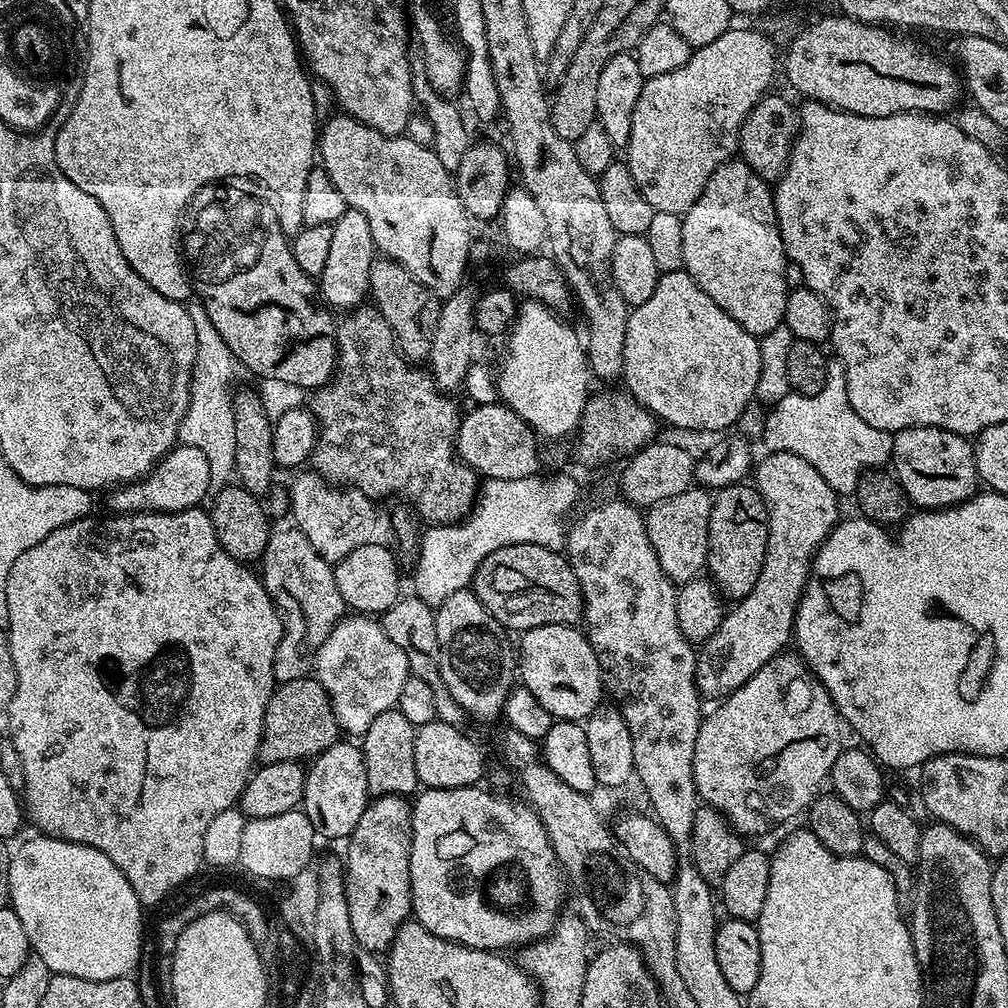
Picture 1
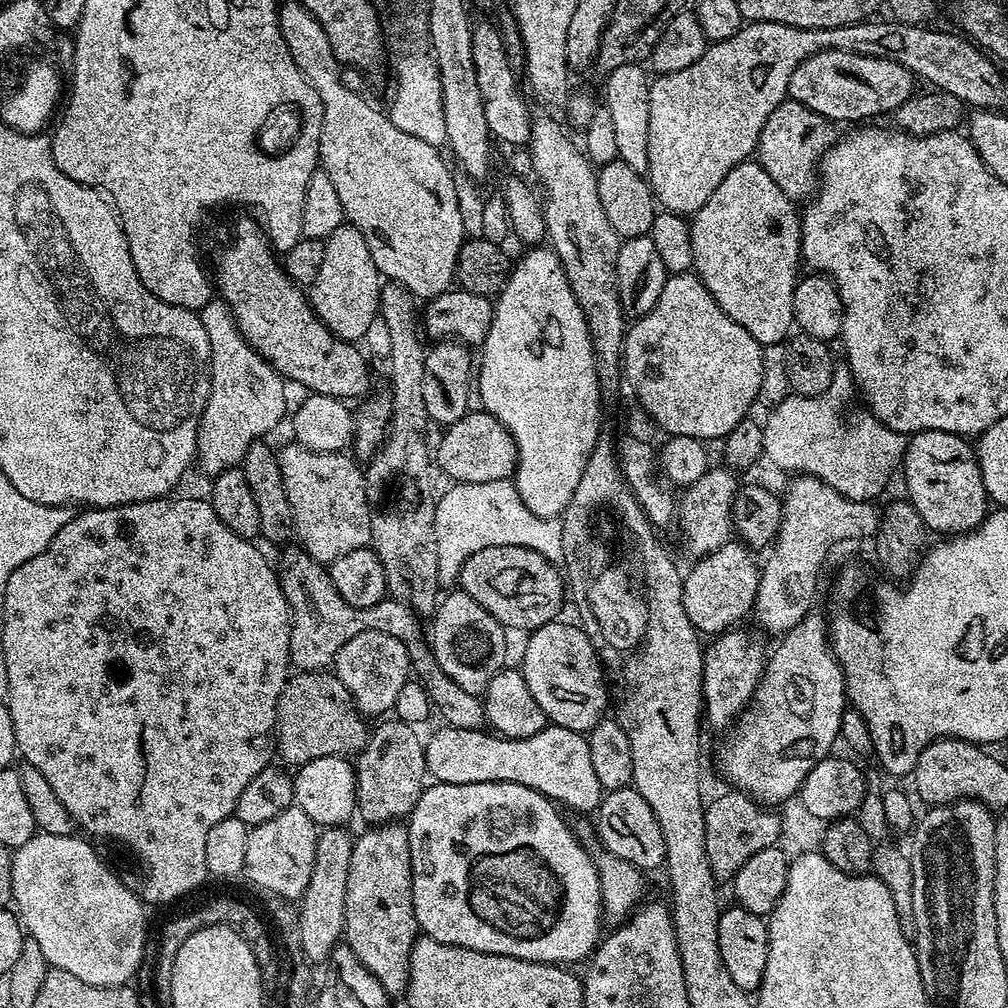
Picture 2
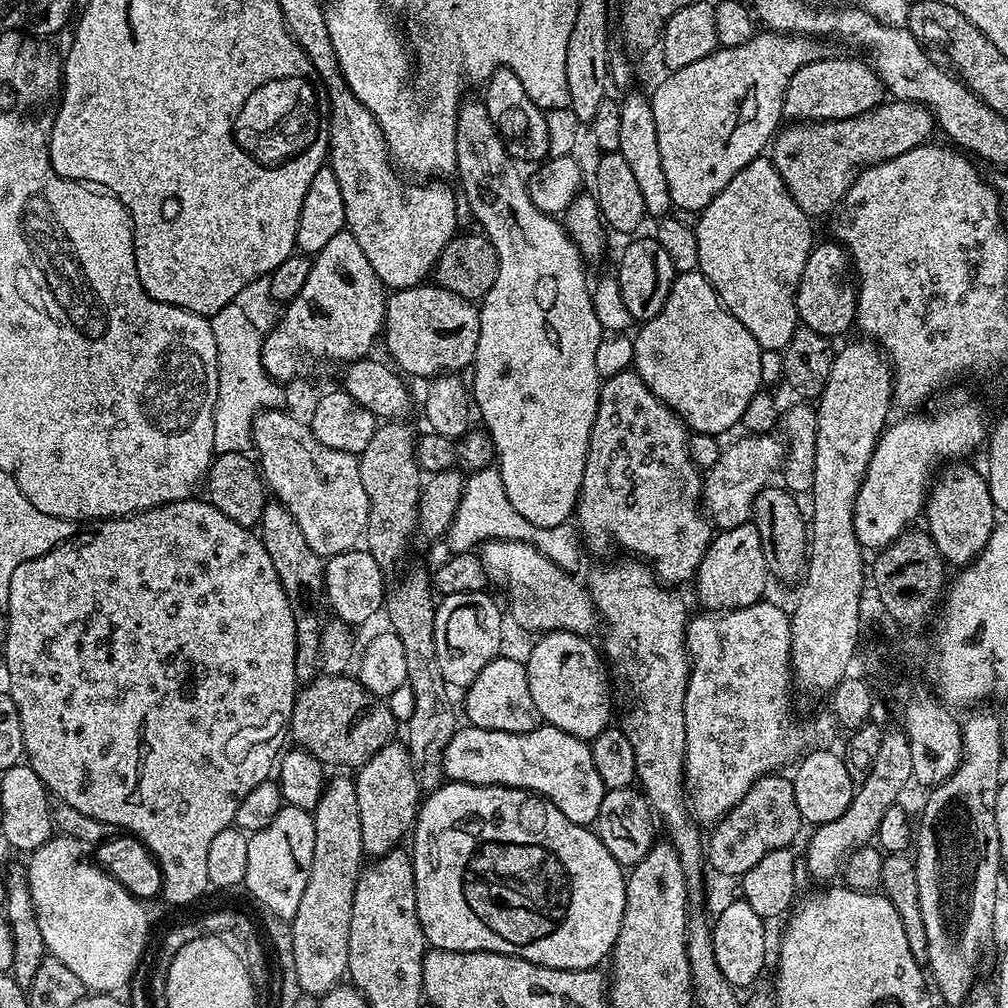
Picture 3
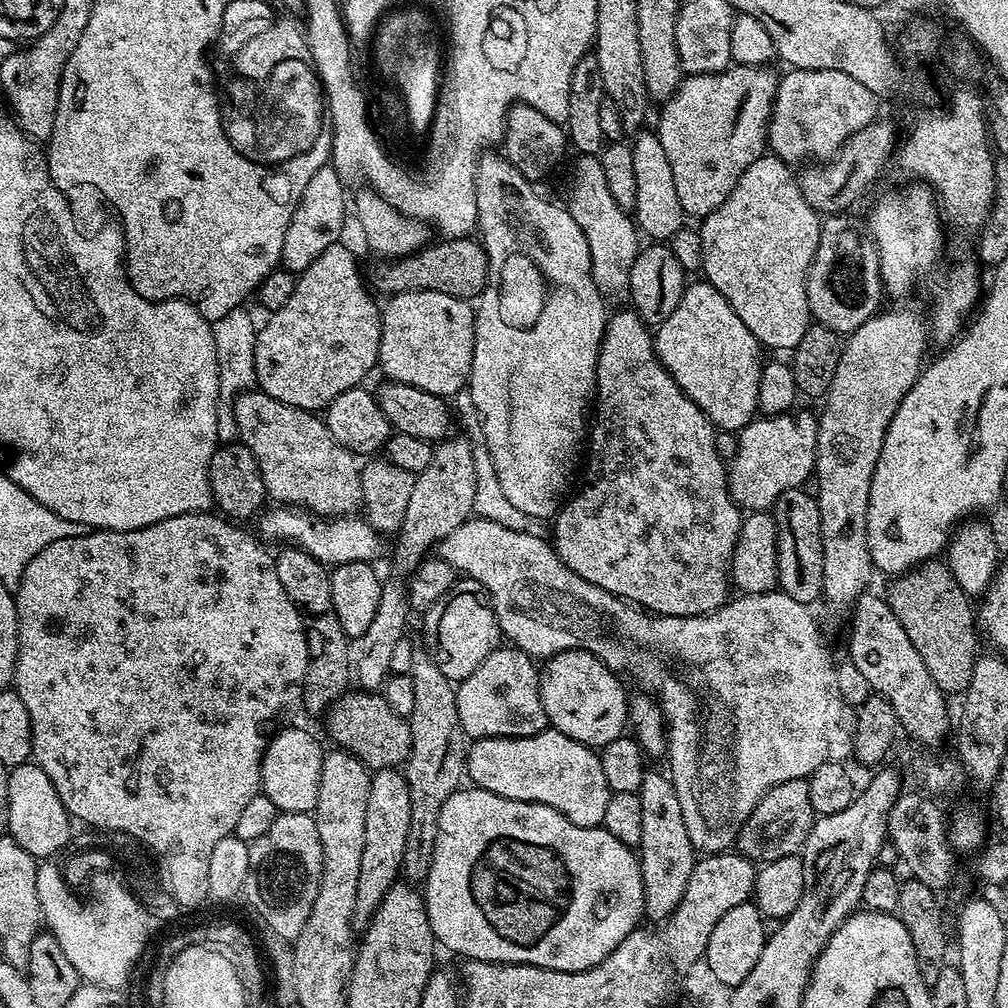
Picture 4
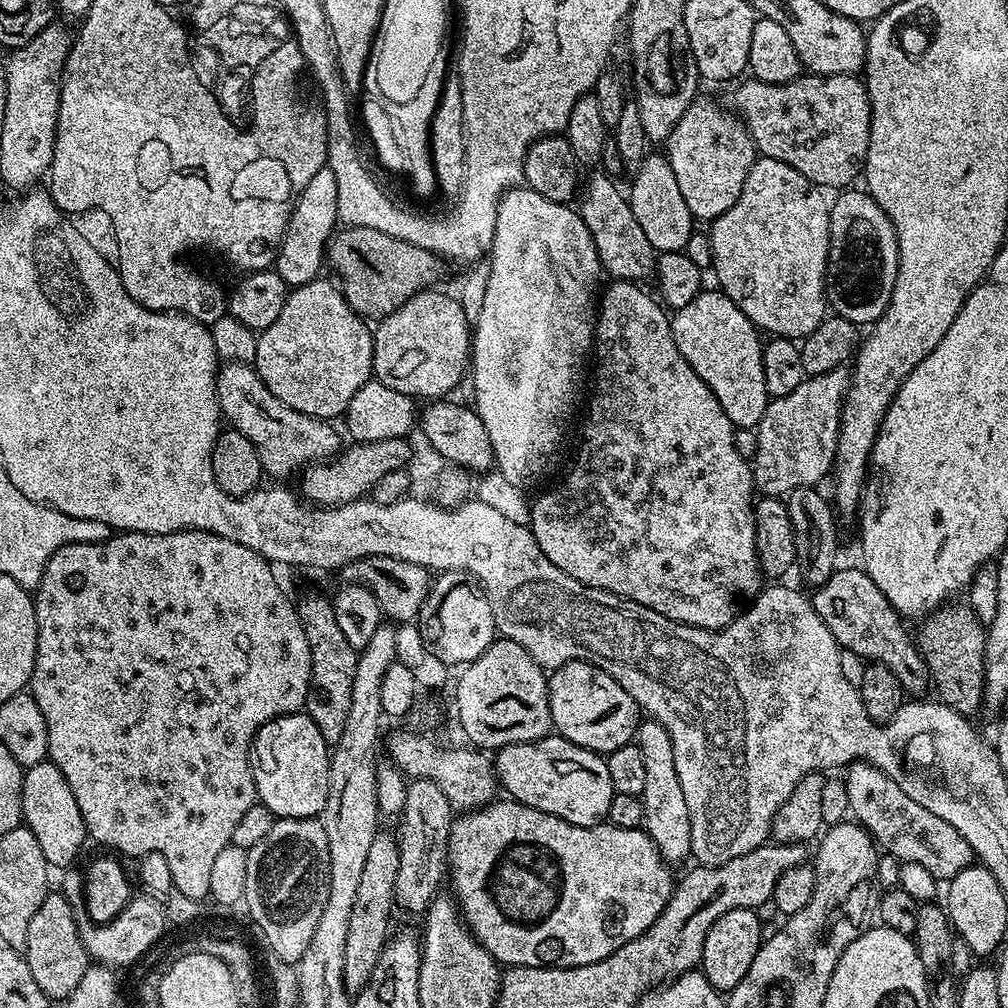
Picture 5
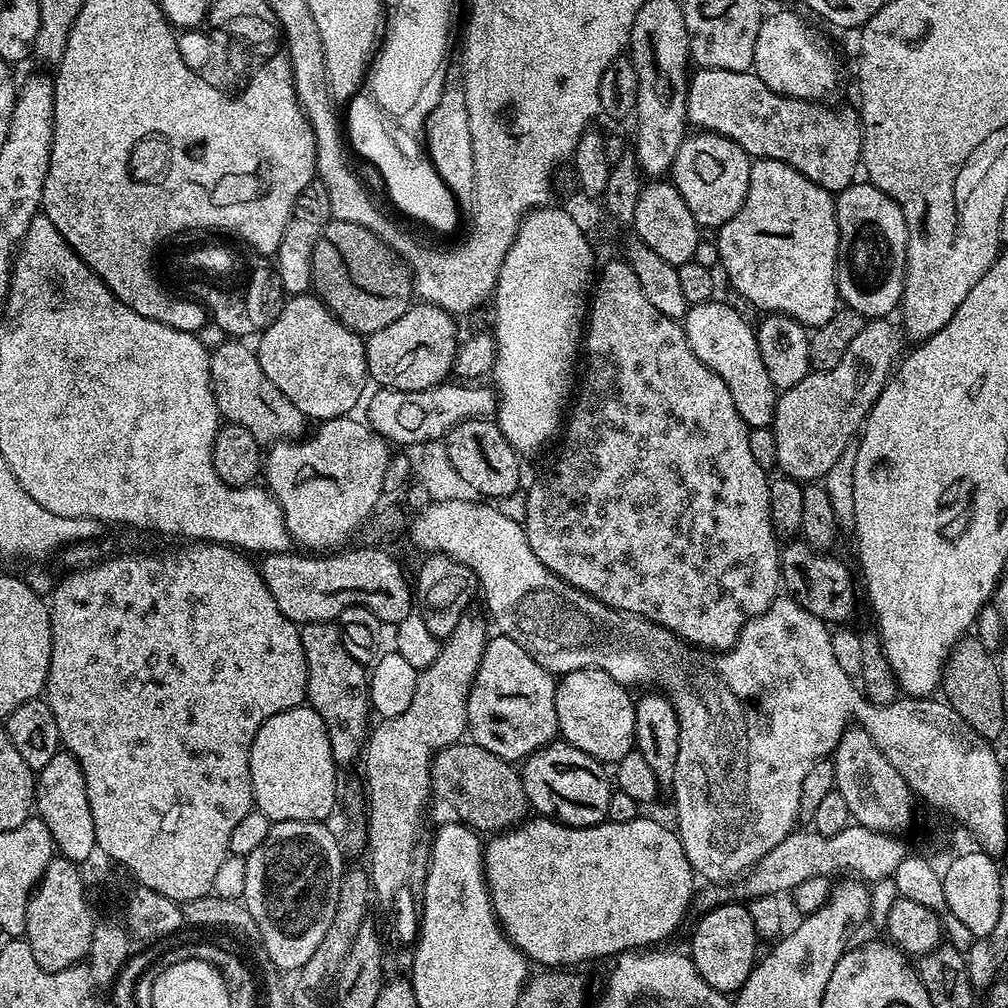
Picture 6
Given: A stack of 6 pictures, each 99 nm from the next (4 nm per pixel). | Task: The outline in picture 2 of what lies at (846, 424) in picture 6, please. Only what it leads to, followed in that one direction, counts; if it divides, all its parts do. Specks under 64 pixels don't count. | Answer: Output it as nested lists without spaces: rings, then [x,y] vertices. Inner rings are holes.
[[[709,467],[693,484],[685,487],[678,500],[678,507],[674,513],[675,523],[680,523],[680,536],[688,543],[688,552],[692,558],[708,556],[727,544],[732,531],[732,507],[738,487],[737,473],[727,467]]]

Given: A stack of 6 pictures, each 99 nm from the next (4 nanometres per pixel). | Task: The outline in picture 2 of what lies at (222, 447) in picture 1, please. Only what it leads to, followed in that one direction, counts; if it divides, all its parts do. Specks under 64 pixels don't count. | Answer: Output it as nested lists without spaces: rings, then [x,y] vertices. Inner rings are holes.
[[[213,298],[198,315],[210,343],[211,358],[209,360],[209,380],[211,389],[208,392],[207,404],[203,408],[199,422],[199,437],[196,439],[197,455],[201,458],[208,477],[214,478],[226,469],[239,467],[244,460],[245,452],[251,444],[274,429],[282,420],[286,410],[286,382],[273,368],[272,364],[262,359],[246,342],[237,328],[236,320],[228,308],[228,304],[219,298]]]

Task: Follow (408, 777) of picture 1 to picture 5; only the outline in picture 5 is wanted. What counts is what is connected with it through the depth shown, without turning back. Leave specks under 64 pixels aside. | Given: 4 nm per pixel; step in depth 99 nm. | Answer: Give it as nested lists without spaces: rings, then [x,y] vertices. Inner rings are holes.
[[[385,830],[377,831],[370,851],[366,853],[366,866],[362,869],[362,882],[358,886],[358,898],[350,914],[350,930],[346,934],[346,951],[344,951],[342,976],[344,985],[350,994],[363,990],[378,966],[378,958],[385,944],[390,939],[388,923],[396,908],[396,891],[394,881],[398,879],[398,840]]]

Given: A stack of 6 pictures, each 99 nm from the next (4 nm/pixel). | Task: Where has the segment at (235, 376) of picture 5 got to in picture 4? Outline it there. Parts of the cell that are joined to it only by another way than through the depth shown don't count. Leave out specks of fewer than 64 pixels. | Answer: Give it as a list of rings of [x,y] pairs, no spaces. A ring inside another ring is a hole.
[[[245,390],[231,401],[239,443],[246,445],[258,462],[264,491],[277,505],[302,508],[315,516],[351,516],[361,511],[361,465],[330,434],[317,413],[307,412],[259,390]]]

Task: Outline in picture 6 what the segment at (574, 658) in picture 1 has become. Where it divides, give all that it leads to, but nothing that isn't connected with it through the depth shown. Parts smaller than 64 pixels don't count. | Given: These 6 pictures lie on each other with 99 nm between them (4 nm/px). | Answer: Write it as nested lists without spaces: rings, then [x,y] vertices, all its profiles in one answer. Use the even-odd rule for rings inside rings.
[[[597,668],[563,673],[556,685],[556,713],[559,735],[578,750],[601,762],[615,762],[633,751],[636,743],[634,696],[623,684],[614,682],[610,674]]]

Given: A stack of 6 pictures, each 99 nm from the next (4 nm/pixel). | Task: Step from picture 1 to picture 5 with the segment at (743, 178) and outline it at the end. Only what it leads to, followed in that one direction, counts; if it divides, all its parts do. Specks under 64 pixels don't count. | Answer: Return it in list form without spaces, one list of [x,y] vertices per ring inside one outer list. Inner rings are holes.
[[[760,156],[750,166],[742,194],[738,202],[726,210],[726,214],[711,221],[712,266],[716,272],[719,291],[750,318],[750,322],[761,333],[782,340],[803,341],[809,336],[826,315],[824,299],[824,270],[828,261],[828,209],[829,201],[824,201],[825,193],[814,185],[794,166],[775,160],[769,156]]]

